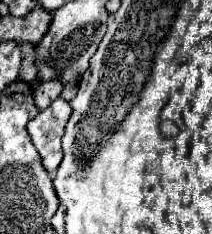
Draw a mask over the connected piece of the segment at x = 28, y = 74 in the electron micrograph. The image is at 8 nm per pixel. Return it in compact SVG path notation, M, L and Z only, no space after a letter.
M32 48L24 58L22 58L22 68L20 68L20 78L24 82L34 82L38 78L38 68L34 66L36 58L36 48Z

